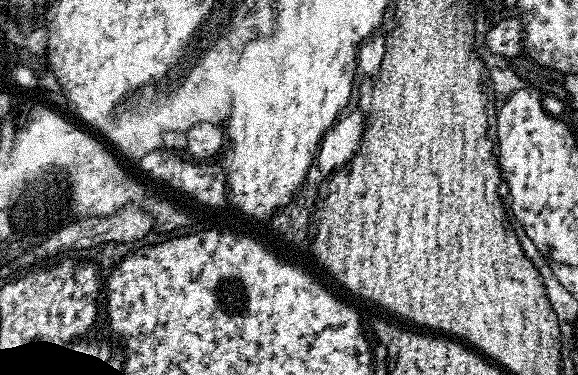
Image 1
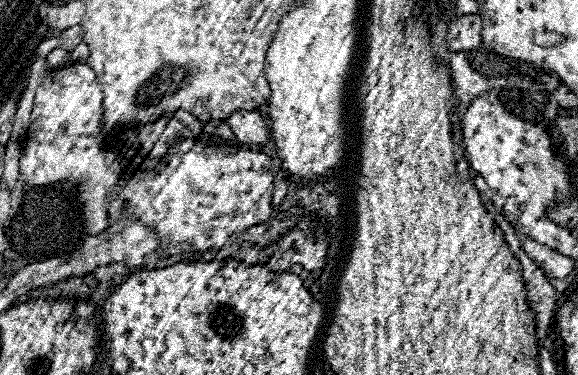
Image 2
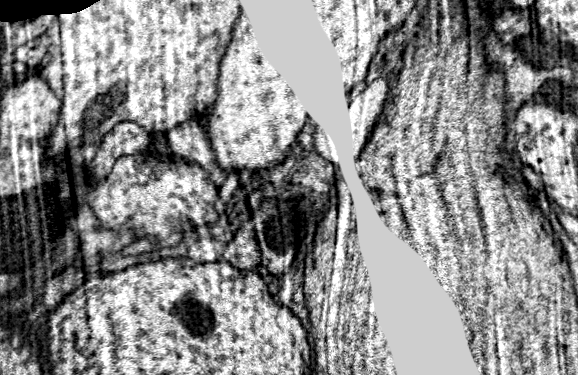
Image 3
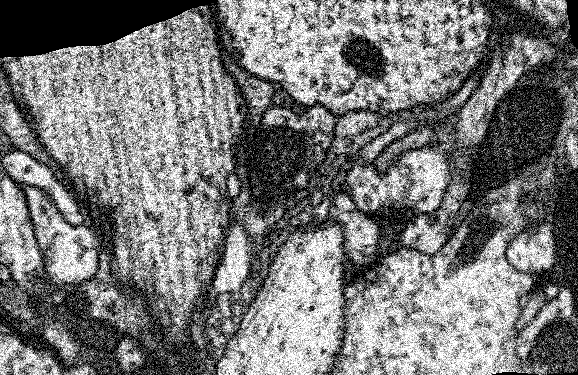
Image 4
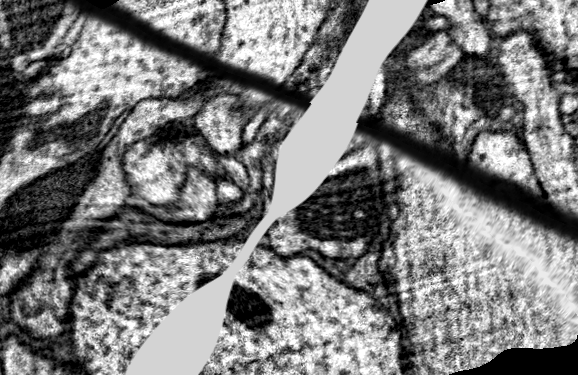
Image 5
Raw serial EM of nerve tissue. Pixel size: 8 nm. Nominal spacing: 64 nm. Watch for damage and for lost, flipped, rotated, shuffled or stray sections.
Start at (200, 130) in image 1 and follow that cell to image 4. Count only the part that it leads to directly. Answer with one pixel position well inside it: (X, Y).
(362, 238)

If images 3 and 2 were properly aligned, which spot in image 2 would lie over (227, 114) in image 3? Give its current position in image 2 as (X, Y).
(288, 102)

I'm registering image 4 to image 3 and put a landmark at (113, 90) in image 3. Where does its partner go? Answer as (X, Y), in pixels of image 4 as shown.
(451, 278)

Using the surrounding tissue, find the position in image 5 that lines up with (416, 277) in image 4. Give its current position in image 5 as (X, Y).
(165, 79)

